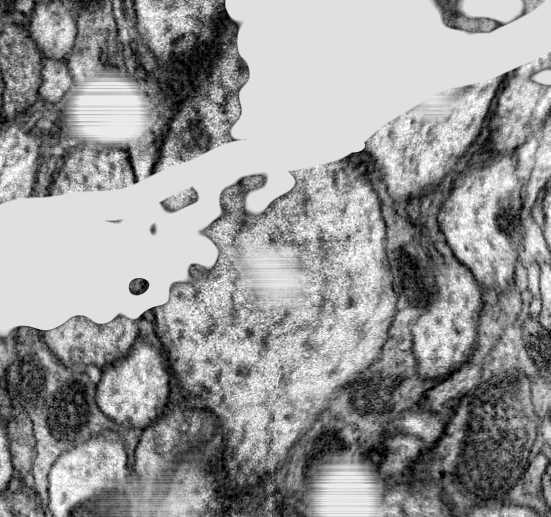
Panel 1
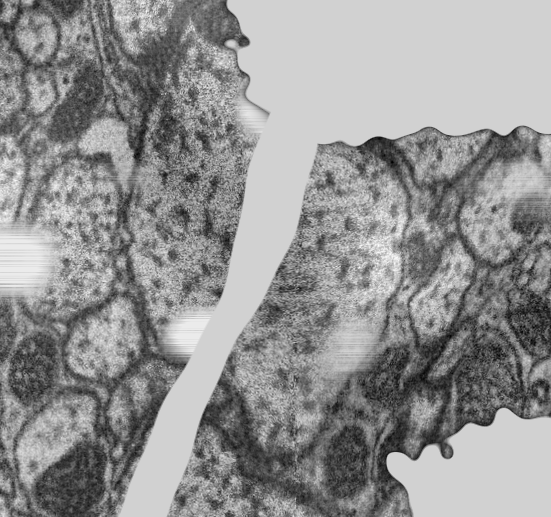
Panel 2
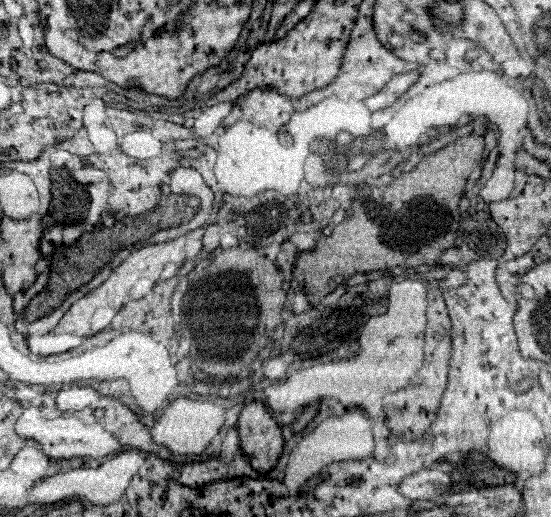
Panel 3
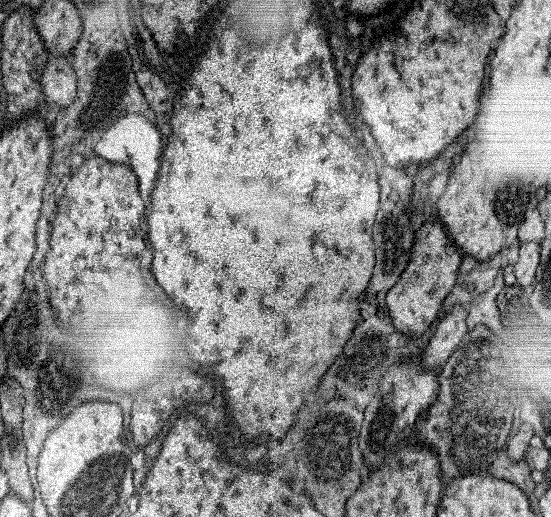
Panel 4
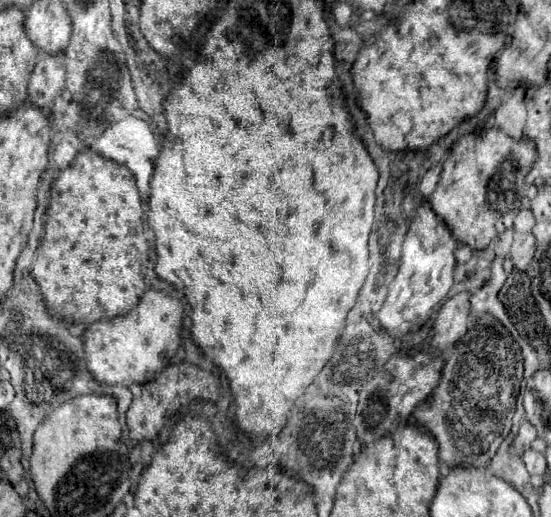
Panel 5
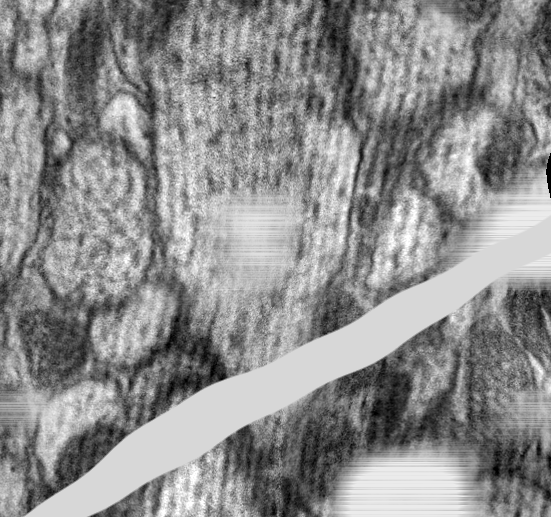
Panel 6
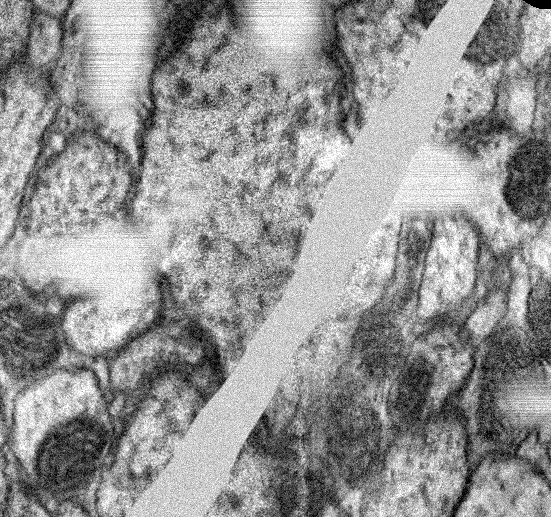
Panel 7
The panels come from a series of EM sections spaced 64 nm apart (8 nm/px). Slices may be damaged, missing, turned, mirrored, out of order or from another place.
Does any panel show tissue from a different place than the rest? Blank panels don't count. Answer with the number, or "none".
3

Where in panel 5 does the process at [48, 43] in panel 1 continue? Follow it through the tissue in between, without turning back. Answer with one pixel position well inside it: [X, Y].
[48, 22]

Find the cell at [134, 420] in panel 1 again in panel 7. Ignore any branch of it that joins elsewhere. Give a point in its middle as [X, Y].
[102, 320]

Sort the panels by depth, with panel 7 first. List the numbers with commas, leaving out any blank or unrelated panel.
7, 6, 5, 4, 2, 1

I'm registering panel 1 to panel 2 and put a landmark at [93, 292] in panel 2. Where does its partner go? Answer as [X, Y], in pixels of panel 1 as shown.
[120, 334]

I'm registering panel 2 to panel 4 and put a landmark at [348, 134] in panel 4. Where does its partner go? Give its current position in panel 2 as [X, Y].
[378, 153]

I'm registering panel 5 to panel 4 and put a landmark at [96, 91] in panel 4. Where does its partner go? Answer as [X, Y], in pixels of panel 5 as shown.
[88, 96]

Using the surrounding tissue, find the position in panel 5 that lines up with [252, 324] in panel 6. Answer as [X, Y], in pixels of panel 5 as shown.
[263, 341]

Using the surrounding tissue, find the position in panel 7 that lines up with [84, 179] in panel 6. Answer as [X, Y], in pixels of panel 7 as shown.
[69, 181]

